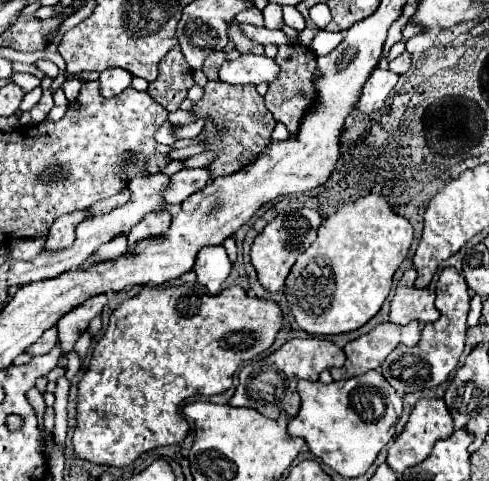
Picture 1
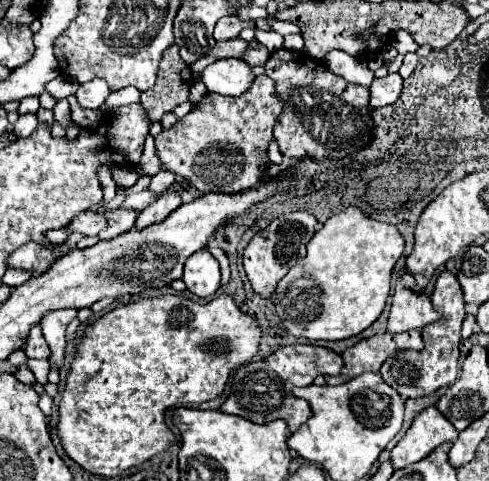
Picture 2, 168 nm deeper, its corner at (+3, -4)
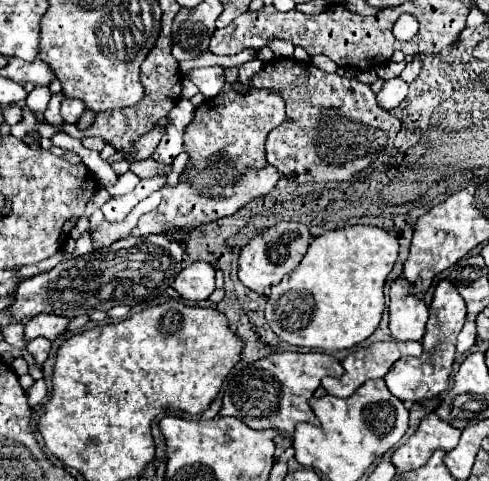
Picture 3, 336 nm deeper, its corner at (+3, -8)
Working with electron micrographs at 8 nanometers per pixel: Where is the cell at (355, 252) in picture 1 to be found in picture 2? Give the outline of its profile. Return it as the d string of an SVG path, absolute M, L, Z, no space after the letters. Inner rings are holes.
M359 208L331 216L307 244L307 254L277 284L273 304L283 328L307 340L345 340L361 334L383 312L391 270L405 246L391 224L367 218Z

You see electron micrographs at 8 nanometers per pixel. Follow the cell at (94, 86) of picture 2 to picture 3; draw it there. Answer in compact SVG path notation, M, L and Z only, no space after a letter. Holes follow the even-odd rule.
M65 98L61 104L61 116L65 122L71 122L71 124L75 124L85 110L87 110L85 102L81 102L77 98Z

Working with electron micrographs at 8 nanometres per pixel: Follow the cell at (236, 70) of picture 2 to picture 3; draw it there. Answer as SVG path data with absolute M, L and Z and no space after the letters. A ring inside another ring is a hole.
M221 66L195 68L195 70L191 70L189 78L205 98L217 96L225 86L225 70Z

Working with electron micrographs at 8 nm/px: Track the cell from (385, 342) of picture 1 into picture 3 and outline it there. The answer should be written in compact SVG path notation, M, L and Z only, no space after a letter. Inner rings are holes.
M375 342L353 354L349 354L341 364L345 374L341 378L323 378L321 384L331 396L347 398L351 396L365 380L383 378L395 360L403 356L421 356L421 342Z

